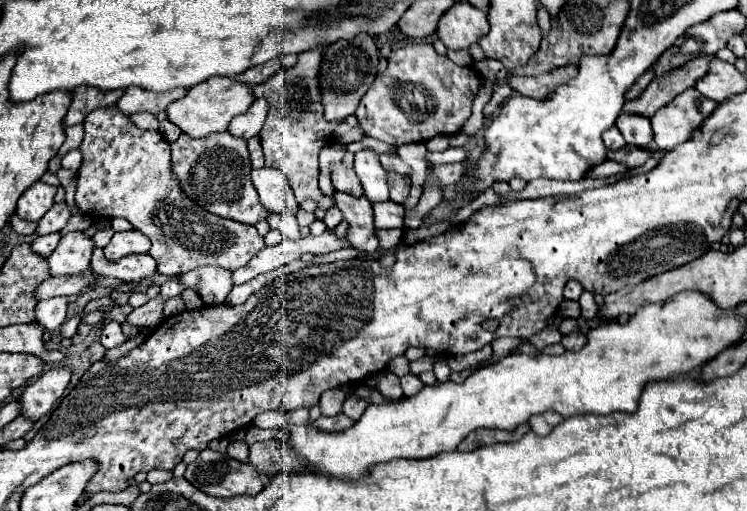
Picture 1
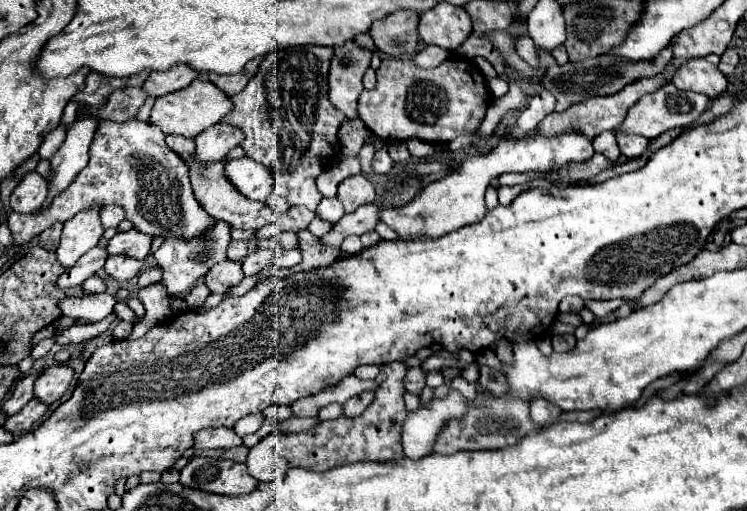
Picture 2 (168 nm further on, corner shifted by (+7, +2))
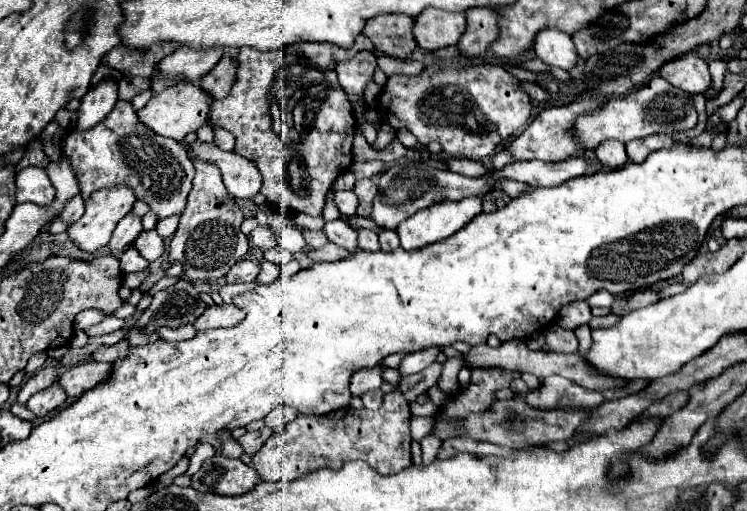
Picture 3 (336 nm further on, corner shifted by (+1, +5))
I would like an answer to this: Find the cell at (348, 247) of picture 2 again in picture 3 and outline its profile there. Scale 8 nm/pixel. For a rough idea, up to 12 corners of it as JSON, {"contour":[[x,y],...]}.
{"contour":[[342,220],[326,222],[332,244],[356,252],[356,230]]}

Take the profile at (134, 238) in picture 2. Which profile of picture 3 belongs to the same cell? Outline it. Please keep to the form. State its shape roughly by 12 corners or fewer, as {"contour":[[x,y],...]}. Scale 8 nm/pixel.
{"contour":[[156,230],[142,232],[136,248],[148,262],[164,254],[164,240]]}

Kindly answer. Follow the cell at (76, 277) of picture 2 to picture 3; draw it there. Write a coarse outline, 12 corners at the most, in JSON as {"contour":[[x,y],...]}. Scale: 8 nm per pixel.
{"contour":[[124,216],[112,240],[112,252],[130,246],[142,232],[142,218]]}

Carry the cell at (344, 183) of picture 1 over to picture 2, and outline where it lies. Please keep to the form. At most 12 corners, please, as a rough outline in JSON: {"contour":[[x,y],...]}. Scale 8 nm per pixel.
{"contour":[[354,175],[338,185],[338,201],[352,213],[372,203],[376,191],[364,175]]}

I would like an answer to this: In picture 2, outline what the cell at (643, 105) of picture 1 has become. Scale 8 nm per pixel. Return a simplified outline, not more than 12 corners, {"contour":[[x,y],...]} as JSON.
{"contour":[[672,73],[638,79],[624,91],[592,97],[550,113],[536,131],[578,129],[594,139],[616,129],[642,95],[670,83]]}

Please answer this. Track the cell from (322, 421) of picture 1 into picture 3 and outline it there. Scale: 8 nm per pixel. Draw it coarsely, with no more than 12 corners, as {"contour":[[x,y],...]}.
{"contour":[[270,428],[246,432],[238,444],[246,454],[252,454],[264,444]]}

